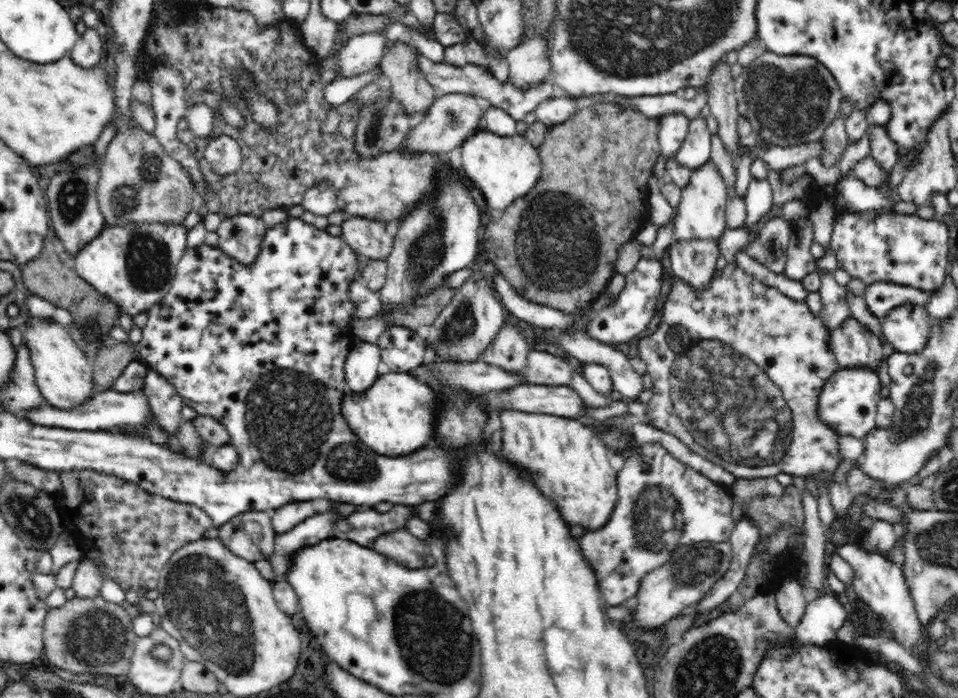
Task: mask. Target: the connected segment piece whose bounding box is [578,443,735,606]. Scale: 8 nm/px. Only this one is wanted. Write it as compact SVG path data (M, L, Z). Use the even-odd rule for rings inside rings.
M651 443L636 447L625 459L622 470L617 472L618 498L602 528L585 532L579 539L580 551L586 557L588 565L596 573L601 593L609 606L628 604L640 588L640 580L654 568L670 562L678 546L692 545L702 541L726 542L734 532L732 517L732 496L729 487L713 482L676 460L662 444Z

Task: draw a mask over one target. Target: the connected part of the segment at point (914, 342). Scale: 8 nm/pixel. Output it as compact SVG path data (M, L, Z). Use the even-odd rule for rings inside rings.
M904 302L880 317L886 347L899 355L920 352L930 340L932 322L934 317L924 305Z

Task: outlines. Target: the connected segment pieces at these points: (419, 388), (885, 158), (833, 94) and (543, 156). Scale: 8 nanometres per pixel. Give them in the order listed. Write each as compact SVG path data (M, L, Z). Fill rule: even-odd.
M383 369L379 377L362 394L350 393L342 398L342 414L354 435L375 454L390 458L402 458L420 450L427 441L434 440L436 420L440 412L440 397L434 387L414 378L410 372L399 373Z
M872 121L866 130L866 135L869 137L871 147L871 151L868 156L874 157L874 159L878 161L878 164L882 166L882 169L886 169L886 171L888 171L888 176L890 176L892 167L896 162L898 162L900 157L900 153L898 153L898 145L892 141L892 137L888 135L888 131L886 131L884 127L874 124Z
M770 52L742 69L735 79L735 93L739 116L751 122L753 132L783 147L821 140L844 98L834 75L816 58Z
M595 101L588 103L582 107L579 111L574 113L574 116L559 125L549 127L546 133L545 141L539 149L539 157L542 161L541 175L539 176L538 182L534 185L534 189L526 196L521 197L517 201L514 201L508 208L503 210L500 220L490 221L486 223L483 228L483 239L482 248L488 258L488 261L493 262L494 266L498 268L502 276L526 299L536 302L540 305L549 306L550 308L562 311L564 313L574 313L579 309L583 309L588 306L591 302L596 300L602 292L606 289L606 286L610 278L616 273L615 272L615 260L618 256L618 249L630 238L634 237L636 232L650 221L646 220L624 220L626 216L624 214L624 204L622 204L622 194L626 194L626 202L634 202L632 208L638 210L638 204L636 202L646 202L644 208L648 208L648 187L646 185L647 178L652 172L652 168L658 158L661 150L659 147L659 119L648 118L644 116L639 110L632 108L631 106L624 106L617 102L604 102ZM604 214L614 214L616 216L616 226L614 226L614 234L616 236L606 236L608 234L608 226L600 226L598 228L598 218L604 218Z

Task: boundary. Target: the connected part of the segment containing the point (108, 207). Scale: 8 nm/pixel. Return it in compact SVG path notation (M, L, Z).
M134 123L132 127L127 129L120 129L111 140L110 144L106 147L106 152L103 156L103 163L99 166L100 176L98 179L98 191L96 192L98 205L100 205L100 212L104 215L105 224L108 225L127 225L130 221L134 223L182 223L187 214L192 211L192 194L193 194L193 183L188 178L188 174L182 172L181 164L174 160L167 152L163 149L160 141L155 137L154 134L146 132L140 127L139 124Z

